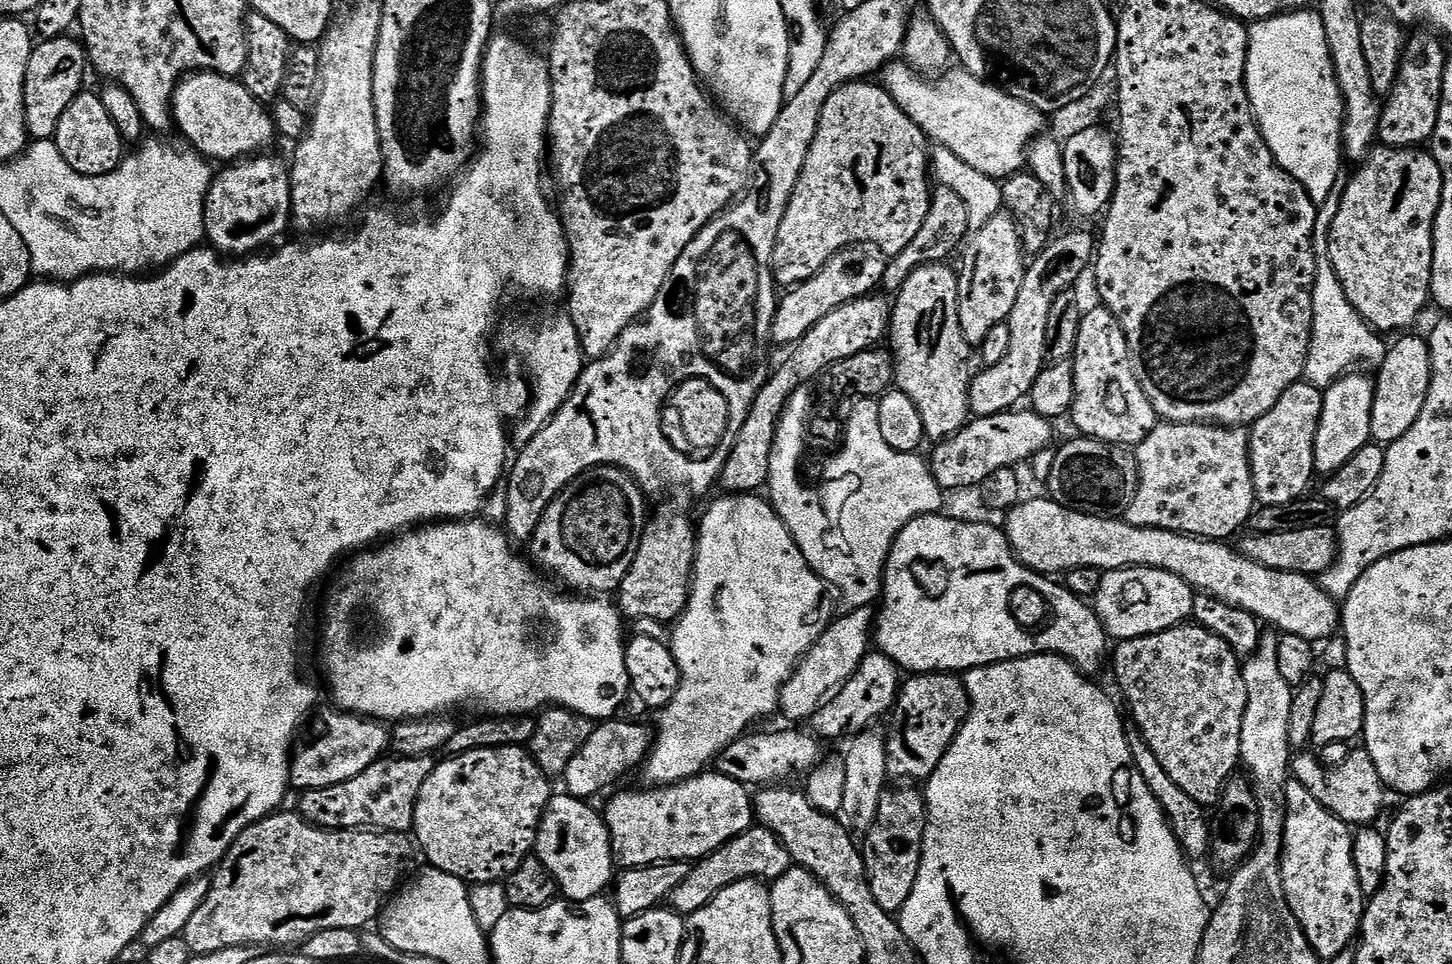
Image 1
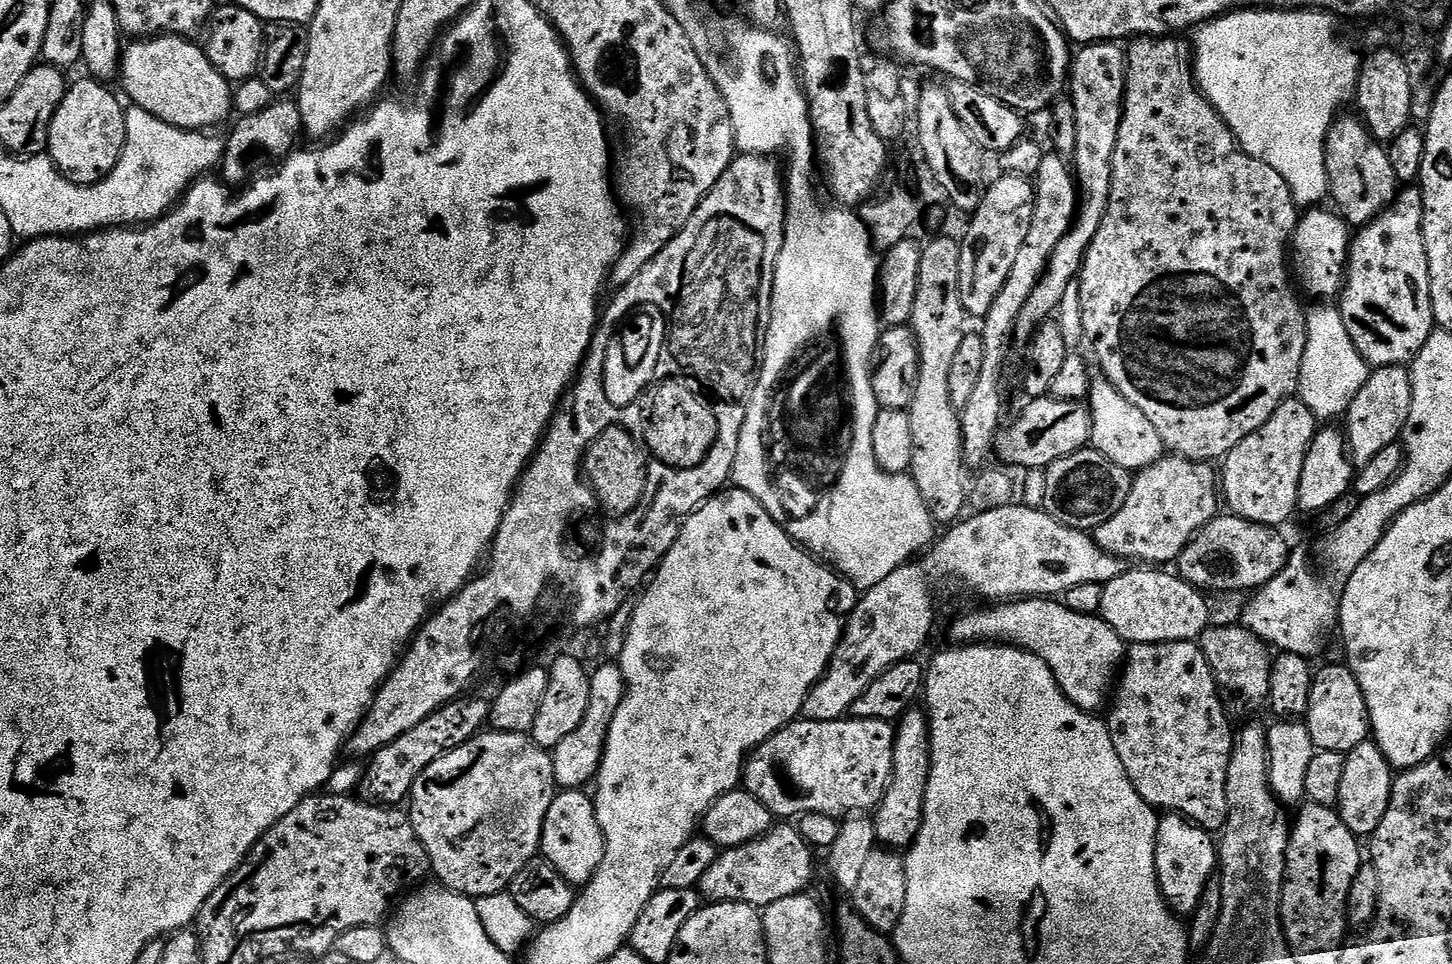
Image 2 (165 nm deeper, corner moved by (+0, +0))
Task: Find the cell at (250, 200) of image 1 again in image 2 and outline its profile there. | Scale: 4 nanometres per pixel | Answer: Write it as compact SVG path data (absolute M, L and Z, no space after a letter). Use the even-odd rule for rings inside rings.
M288 98L277 100L280 101L277 104L276 101L271 103L266 110L257 114L257 116L243 117L240 123L244 124L238 125L233 130L232 137L227 137L222 165L222 173L224 172L225 176L223 176L223 179L225 181L231 182L233 185L240 183L240 185L243 185L245 182L251 181L261 171L259 168L267 160L284 162L292 155L297 147L296 139L302 136L304 126L302 114L300 113L300 105L293 101L291 104L288 101L291 99Z

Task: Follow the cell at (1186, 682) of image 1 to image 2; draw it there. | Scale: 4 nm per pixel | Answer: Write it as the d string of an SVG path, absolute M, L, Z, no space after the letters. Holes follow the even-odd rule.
M1179 640L1178 642L1162 642L1161 644L1133 644L1127 649L1126 663L1123 665L1122 675L1118 680L1118 691L1114 696L1114 707L1111 709L1111 712L1113 711L1112 720L1107 721L1112 737L1115 738L1116 749L1124 762L1124 768L1127 769L1132 784L1142 794L1145 802L1165 813L1180 813L1185 819L1200 825L1201 828L1211 834L1219 833L1228 823L1228 775L1230 774L1230 762L1234 751L1234 732L1232 736L1232 724L1228 721L1230 712L1226 707L1226 700L1224 704L1223 699L1225 700L1222 689L1217 683L1216 675L1212 672L1212 666L1199 643Z

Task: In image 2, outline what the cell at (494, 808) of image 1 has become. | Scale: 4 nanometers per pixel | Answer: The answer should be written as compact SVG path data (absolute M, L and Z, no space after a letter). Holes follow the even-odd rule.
M491 730L481 731L479 736L466 742L461 748L455 748L448 752L438 762L434 762L420 776L418 782L412 787L410 797L410 815L412 825L422 842L422 846L428 852L428 862L434 876L437 876L439 883L445 888L451 888L454 892L461 892L464 896L479 898L481 896L493 896L499 892L508 892L516 883L518 874L525 866L533 863L540 852L540 839L544 834L544 823L550 808L558 795L558 785L555 778L555 770L552 765L553 757L545 749L536 745L536 741L528 734L510 734L509 732L494 732Z

